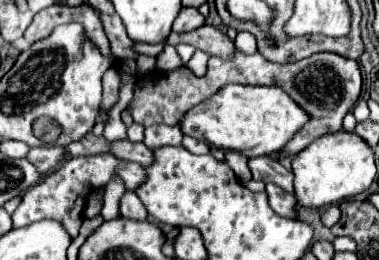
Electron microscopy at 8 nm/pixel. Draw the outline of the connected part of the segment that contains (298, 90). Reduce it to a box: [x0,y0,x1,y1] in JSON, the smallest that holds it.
[127,49,361,159]

